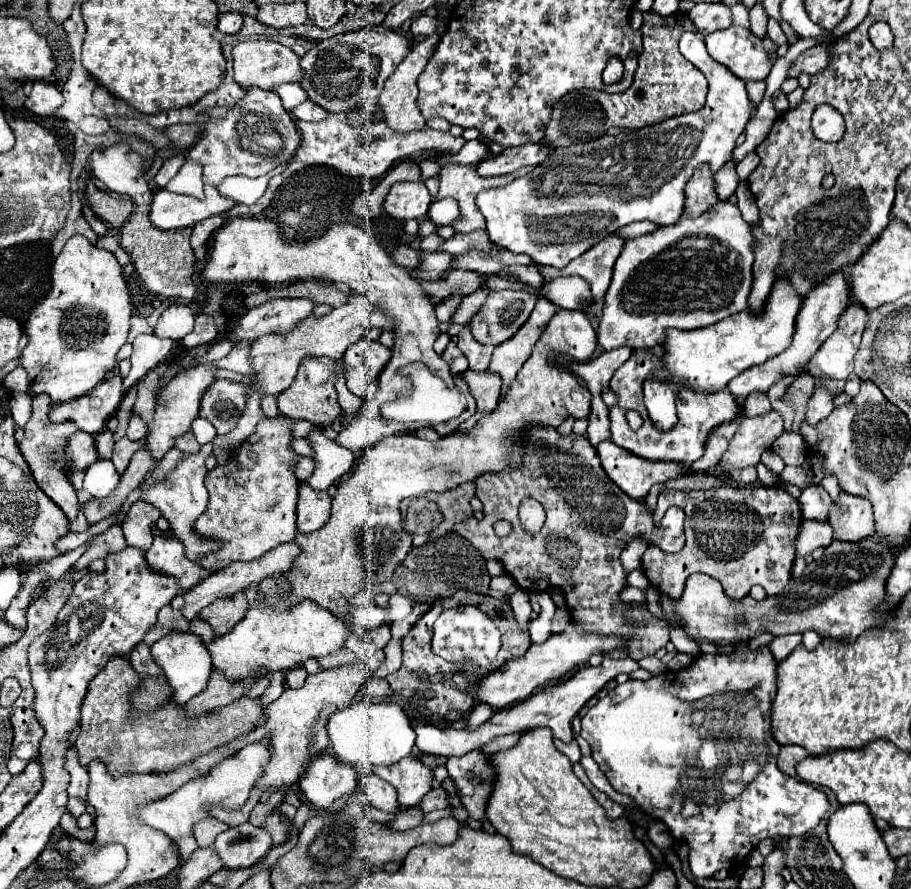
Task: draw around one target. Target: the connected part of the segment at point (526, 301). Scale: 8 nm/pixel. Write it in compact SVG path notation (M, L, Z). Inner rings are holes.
M493 290L471 320L473 338L481 344L501 344L529 318L537 298L525 290Z

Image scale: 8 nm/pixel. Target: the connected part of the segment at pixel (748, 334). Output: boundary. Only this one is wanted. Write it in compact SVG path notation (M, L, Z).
M779 280L773 286L769 302L765 304L765 312L761 316L753 316L747 310L719 320L711 326L697 330L665 330L665 342L661 344L665 354L667 378L647 378L643 382L643 402L650 420L661 431L669 431L678 421L677 394L681 390L693 392L719 392L727 388L727 384L751 366L763 364L769 358L779 356L791 342L795 316L801 306L801 298L791 288L787 280Z

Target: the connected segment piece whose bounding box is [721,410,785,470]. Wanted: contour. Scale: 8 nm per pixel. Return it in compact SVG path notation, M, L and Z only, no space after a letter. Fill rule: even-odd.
M769 410L767 414L755 418L745 418L735 438L729 442L729 448L723 454L721 464L727 470L759 464L763 448L769 446L775 438L779 438L783 430L783 416L777 410Z

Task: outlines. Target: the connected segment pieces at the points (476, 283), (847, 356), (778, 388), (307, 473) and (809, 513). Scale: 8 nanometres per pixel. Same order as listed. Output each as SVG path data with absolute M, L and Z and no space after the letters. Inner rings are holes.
M451 270L443 280L433 284L423 284L425 292L439 304L443 298L449 298L451 294L473 294L477 288L485 286L485 276L477 272L467 270Z
M859 304L849 306L841 314L837 330L823 342L823 346L807 364L807 372L817 378L847 380L853 372L853 356L859 350L865 324L867 312Z
M785 378L785 380L781 380L781 382L777 382L777 384L773 384L771 386L771 390L767 392L767 398L771 400L771 402L775 402L775 400L779 400L781 396L783 396L783 392L785 392L785 388L789 386L793 382L793 378Z
M303 456L303 458L299 460L299 464L297 464L297 468L295 468L295 474L299 474L299 482L301 482L301 484L307 482L307 478L311 478L313 466L315 466L315 462L309 462L307 456Z
M811 484L807 486L801 496L799 496L801 512L803 518L813 518L813 520L827 520L827 512L831 506L831 498L825 492L821 484Z

